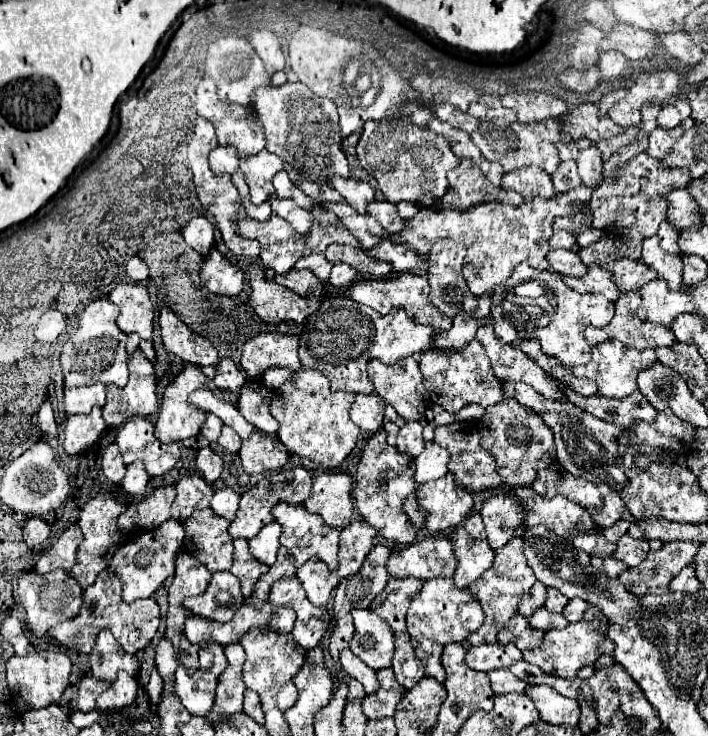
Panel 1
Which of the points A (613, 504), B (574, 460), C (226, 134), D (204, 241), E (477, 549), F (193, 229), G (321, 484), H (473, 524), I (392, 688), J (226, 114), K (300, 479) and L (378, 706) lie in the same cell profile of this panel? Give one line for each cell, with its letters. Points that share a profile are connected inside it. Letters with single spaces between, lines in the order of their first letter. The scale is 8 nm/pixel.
A
B
C J
D F
E
G
H
I L
K

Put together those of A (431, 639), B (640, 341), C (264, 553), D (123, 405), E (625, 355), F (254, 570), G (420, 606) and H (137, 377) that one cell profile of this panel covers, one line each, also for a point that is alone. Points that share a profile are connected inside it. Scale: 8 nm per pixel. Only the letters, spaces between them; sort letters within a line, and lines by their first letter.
A G
B
C
D H
E
F

